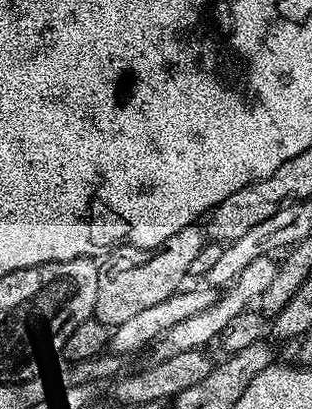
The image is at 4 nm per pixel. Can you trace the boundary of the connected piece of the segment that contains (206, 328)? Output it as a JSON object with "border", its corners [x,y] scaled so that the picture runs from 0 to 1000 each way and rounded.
{"border":[[[859,626],[817,633],[817,643],[792,643],[792,653],[763,672],[756,687],[699,724],[689,751],[663,751],[663,760],[638,760],[638,770],[612,770],[612,780],[587,780],[587,790],[561,790],[561,800],[542,804],[500,836],[500,870],[529,875],[548,868],[574,868],[574,858],[641,853],[667,846],[667,834],[676,834],[676,839],[692,836],[705,812],[728,800],[740,780],[750,780],[769,763],[795,758],[814,741],[833,738],[837,724],[846,721],[856,702],[885,677],[894,648],[888,638],[875,641],[875,636],[872,626]]]}

